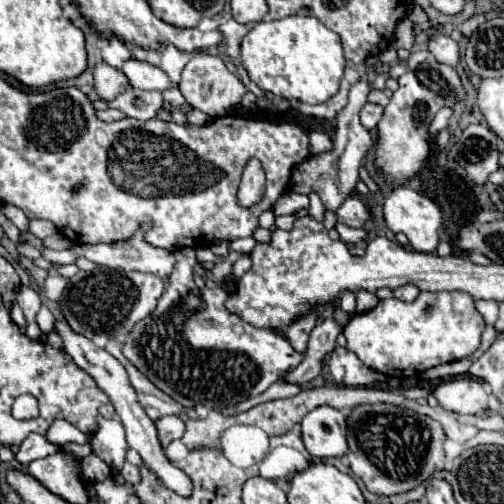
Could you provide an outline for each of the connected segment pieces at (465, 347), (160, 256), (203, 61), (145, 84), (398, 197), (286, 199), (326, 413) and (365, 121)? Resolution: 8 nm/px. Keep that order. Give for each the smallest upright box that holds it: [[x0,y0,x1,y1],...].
[[343,292,485,378],[21,230,175,278],[179,52,247,118],[119,60,171,90],[383,188,443,252],[273,192,305,216],[301,406,347,458],[361,102,383,130]]

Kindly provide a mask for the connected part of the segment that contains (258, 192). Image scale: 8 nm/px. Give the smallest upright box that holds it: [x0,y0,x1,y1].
[237,158,265,208]

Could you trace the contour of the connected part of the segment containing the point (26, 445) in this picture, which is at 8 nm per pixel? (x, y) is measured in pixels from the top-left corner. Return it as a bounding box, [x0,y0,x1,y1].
[15,434,59,466]

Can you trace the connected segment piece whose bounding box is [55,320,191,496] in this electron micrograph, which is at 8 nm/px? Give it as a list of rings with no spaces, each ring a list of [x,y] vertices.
[[[55,320],[55,332],[61,336],[63,348],[65,348],[65,352],[73,358],[73,362],[75,362],[81,370],[85,370],[85,372],[97,382],[97,386],[111,398],[111,404],[115,406],[115,410],[117,410],[117,414],[119,414],[119,418],[121,418],[121,422],[123,422],[123,428],[125,428],[125,432],[127,432],[127,442],[129,442],[129,446],[133,446],[133,448],[139,452],[143,464],[149,466],[149,468],[165,482],[167,488],[175,490],[175,492],[181,494],[181,496],[189,496],[189,494],[191,494],[191,480],[187,478],[187,474],[183,474],[179,468],[171,466],[171,462],[167,460],[167,456],[165,456],[165,452],[163,452],[163,448],[161,448],[161,444],[159,444],[155,424],[153,424],[153,420],[145,414],[145,410],[137,404],[135,390],[131,388],[129,378],[127,378],[127,372],[125,372],[125,368],[119,364],[119,360],[115,360],[107,350],[97,348],[95,342],[89,340],[87,336],[79,334],[79,332],[75,332],[75,330],[71,330],[71,326],[67,326],[65,320]]]

